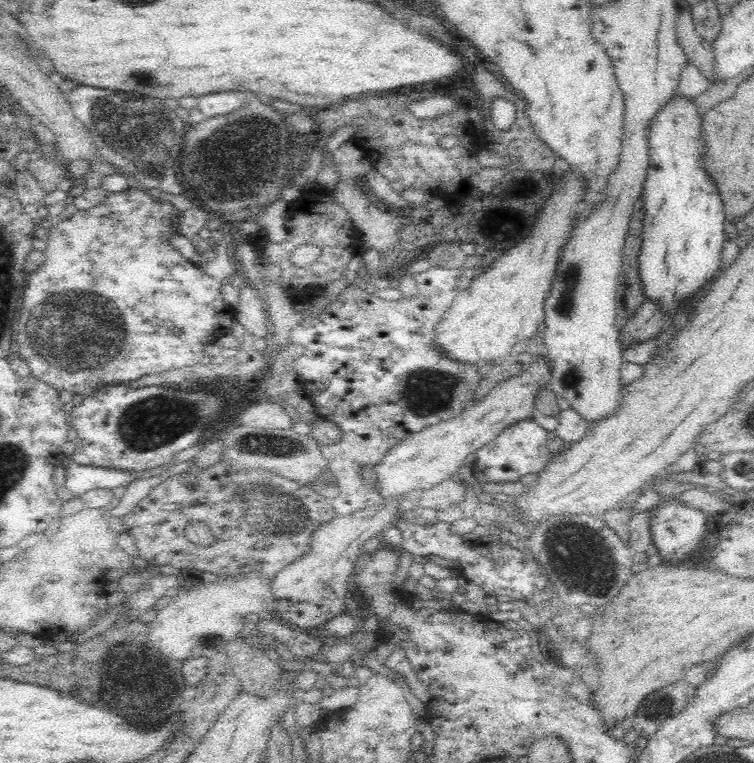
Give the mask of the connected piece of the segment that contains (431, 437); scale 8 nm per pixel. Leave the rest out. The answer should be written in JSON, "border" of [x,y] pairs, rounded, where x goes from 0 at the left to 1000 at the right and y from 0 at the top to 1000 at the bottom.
{"border":[[[714,468],[687,493],[679,493],[659,505],[643,519],[622,531],[607,545],[576,556],[557,566],[538,571],[520,587],[501,609],[495,611],[499,629],[495,634],[509,654],[545,650],[594,626],[603,626],[611,611],[623,606],[634,587],[653,579],[663,564],[707,547],[711,543],[711,514],[729,505],[729,478],[724,469]]]}

